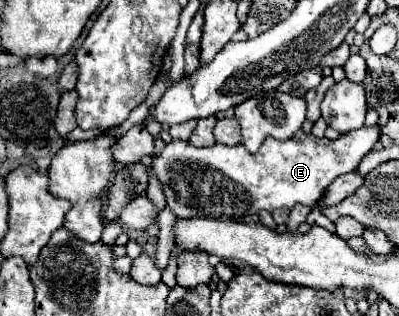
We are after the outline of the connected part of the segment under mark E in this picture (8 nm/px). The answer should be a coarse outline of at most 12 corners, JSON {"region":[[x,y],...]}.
{"region":[[380,126],[196,148],[150,168],[176,218],[318,208]]}

